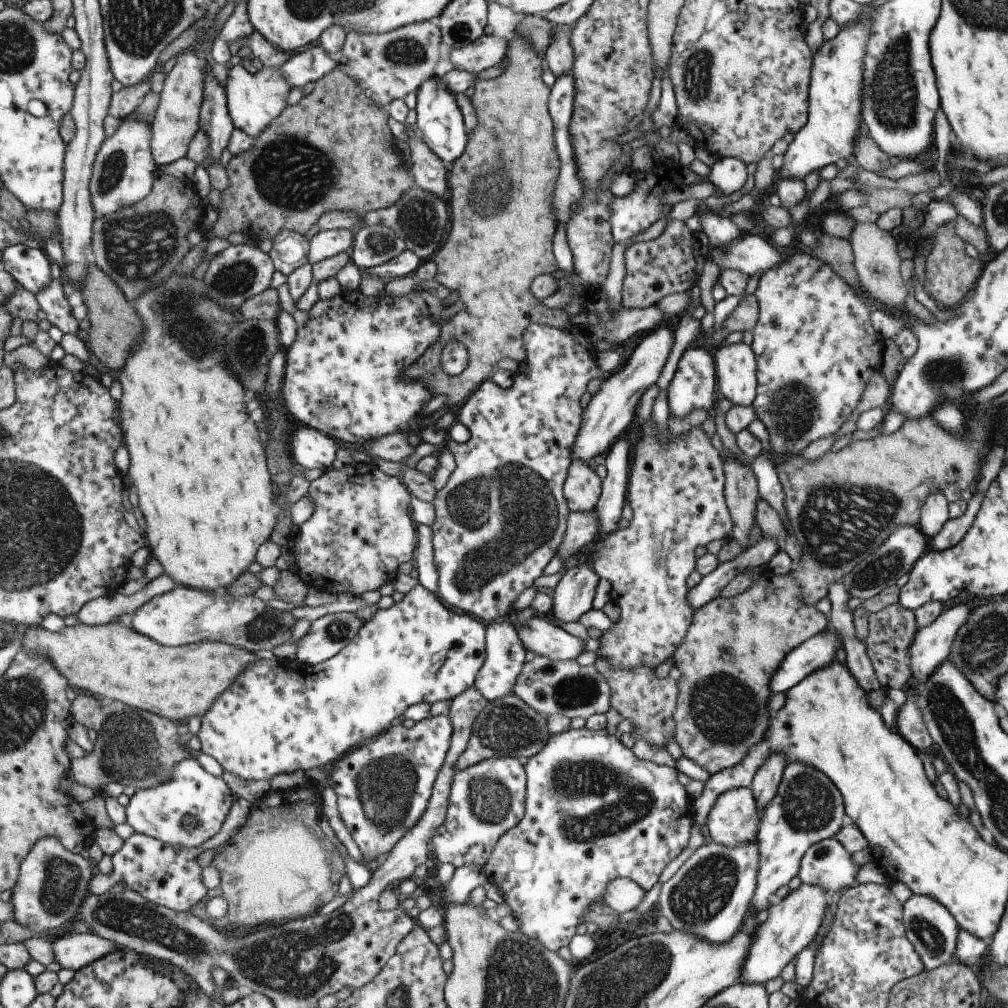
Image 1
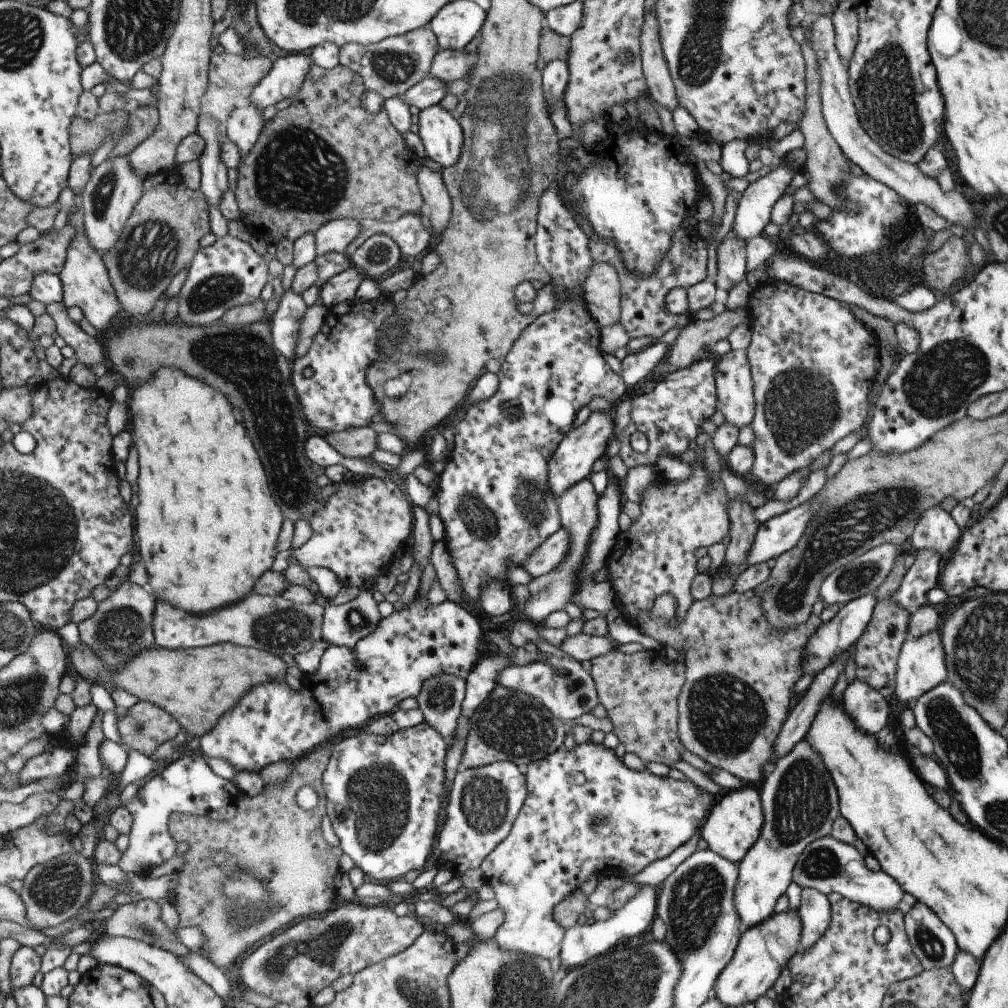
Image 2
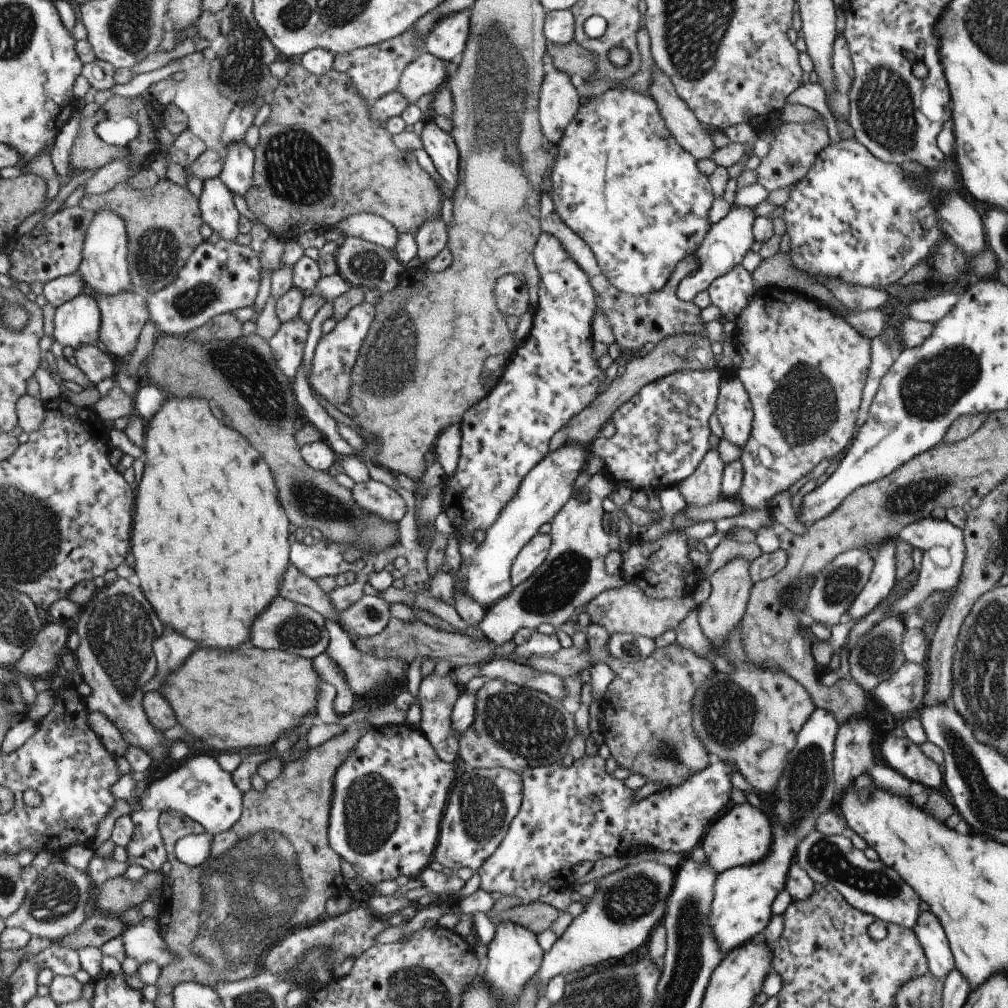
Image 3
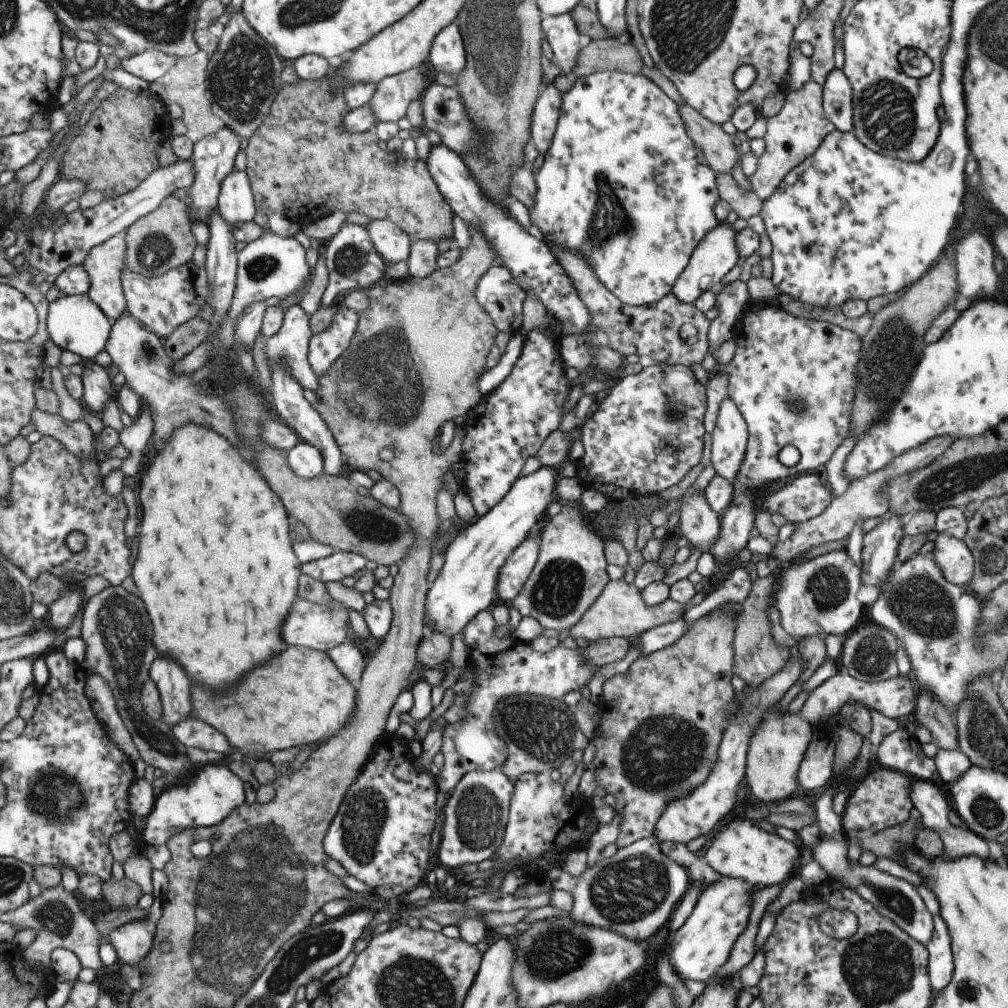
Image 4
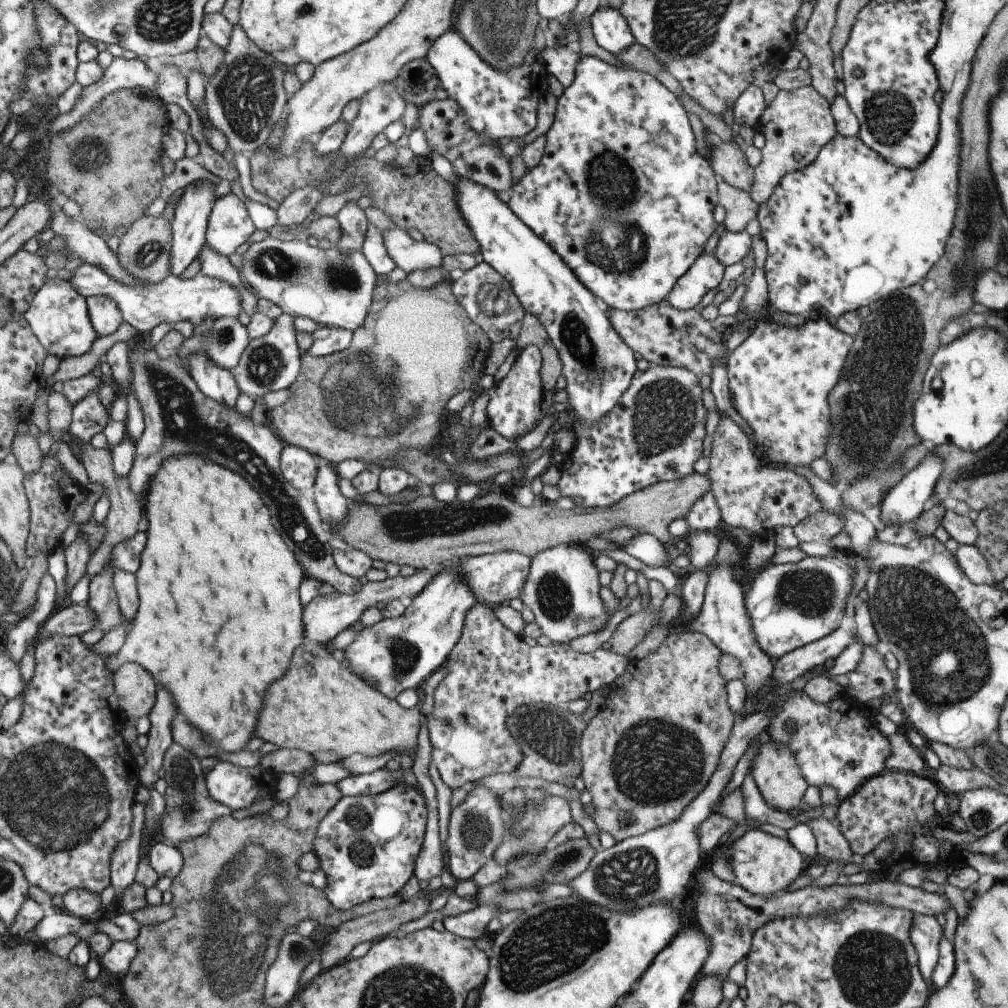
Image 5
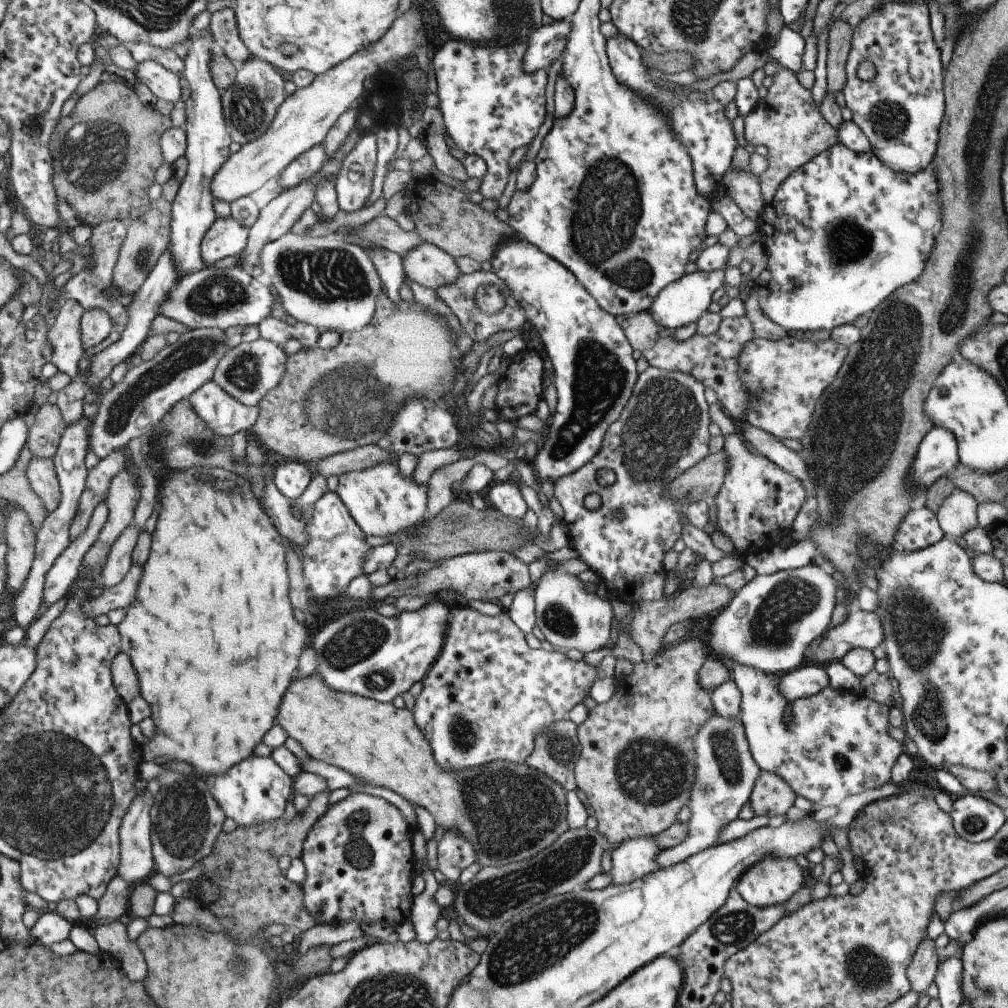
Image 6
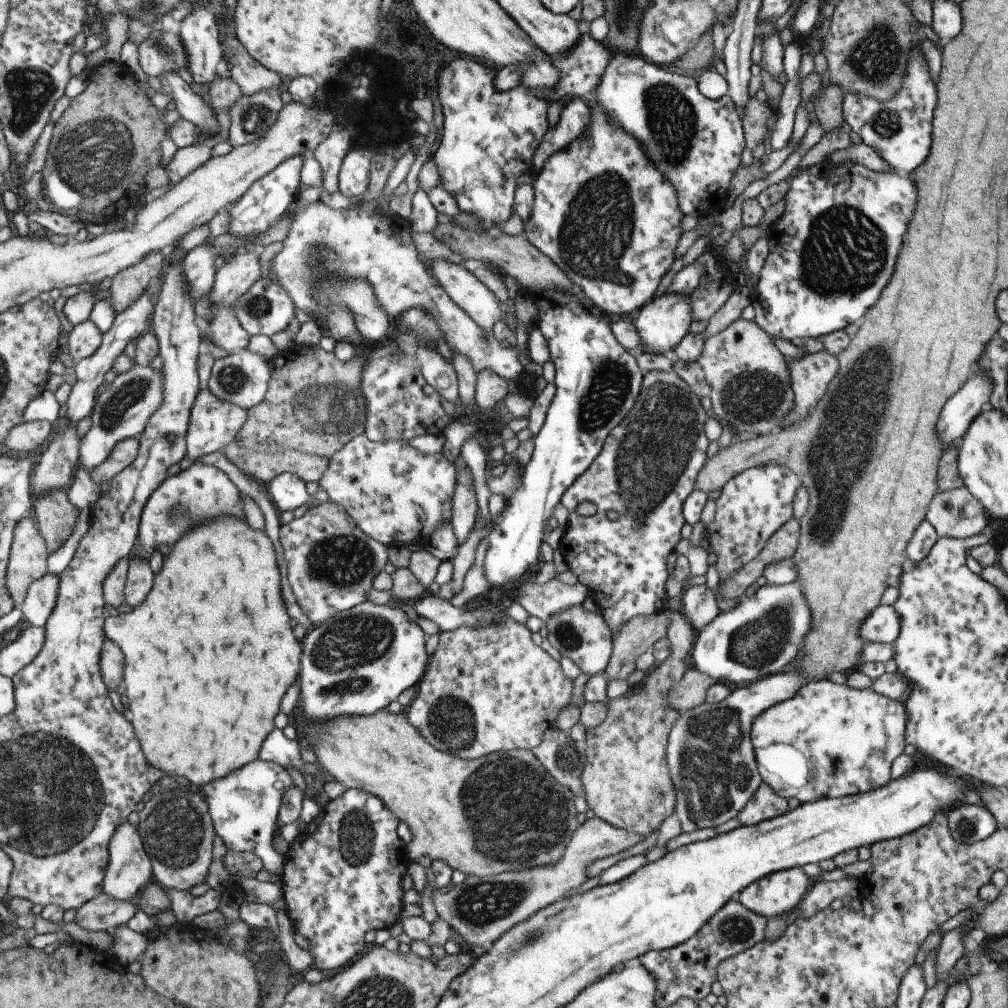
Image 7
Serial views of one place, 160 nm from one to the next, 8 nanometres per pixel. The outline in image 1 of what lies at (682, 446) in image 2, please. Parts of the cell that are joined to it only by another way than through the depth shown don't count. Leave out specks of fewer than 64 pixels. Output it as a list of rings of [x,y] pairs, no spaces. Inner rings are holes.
[[[700,347],[685,349],[677,362],[676,370],[666,389],[668,412],[671,412],[678,420],[684,419],[684,416],[689,414],[689,411],[693,410],[693,408],[702,408],[711,413],[716,389],[713,357]]]

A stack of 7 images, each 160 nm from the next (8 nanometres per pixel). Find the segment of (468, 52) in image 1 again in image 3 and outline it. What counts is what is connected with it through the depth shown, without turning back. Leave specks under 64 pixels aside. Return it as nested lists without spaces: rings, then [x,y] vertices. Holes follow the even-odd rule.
[[[424,51],[400,71],[395,92],[415,105],[421,96],[437,91],[446,83],[445,65]]]

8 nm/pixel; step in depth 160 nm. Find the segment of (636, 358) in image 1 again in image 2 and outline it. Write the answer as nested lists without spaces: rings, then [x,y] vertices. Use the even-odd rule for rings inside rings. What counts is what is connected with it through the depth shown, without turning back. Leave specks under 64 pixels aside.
[[[590,412],[585,422],[571,428],[555,447],[553,454],[547,461],[547,484],[551,495],[555,495],[558,498],[565,489],[588,477],[593,462],[598,458],[604,457],[605,447],[612,440],[613,433],[615,432],[612,423],[612,413]]]

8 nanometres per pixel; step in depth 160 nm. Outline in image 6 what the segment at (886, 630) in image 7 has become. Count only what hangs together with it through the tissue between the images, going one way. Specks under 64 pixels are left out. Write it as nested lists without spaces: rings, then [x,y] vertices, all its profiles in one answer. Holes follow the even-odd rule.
[[[855,607],[838,626],[812,641],[803,659],[817,665],[841,659],[849,650],[860,647],[873,651],[883,640],[883,624],[875,612]]]

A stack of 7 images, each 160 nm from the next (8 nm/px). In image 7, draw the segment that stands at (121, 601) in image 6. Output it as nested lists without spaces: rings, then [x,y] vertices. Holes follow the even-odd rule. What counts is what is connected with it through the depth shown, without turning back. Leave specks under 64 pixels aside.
[[[133,559],[132,561],[128,570],[125,598],[127,598],[127,603],[135,608],[147,598],[147,592],[153,590],[155,574],[147,559]]]

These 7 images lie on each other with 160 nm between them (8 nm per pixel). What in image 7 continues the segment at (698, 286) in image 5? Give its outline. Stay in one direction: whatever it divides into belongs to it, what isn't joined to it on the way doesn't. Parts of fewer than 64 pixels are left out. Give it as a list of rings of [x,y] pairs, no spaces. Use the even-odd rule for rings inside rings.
[[[664,292],[661,296],[653,298],[646,303],[640,310],[635,320],[632,320],[633,328],[637,330],[637,340],[641,342],[641,354],[652,354],[665,356],[665,352],[671,352],[681,338],[688,334],[688,328],[691,324],[691,304],[690,296],[681,296],[681,294],[669,294]]]

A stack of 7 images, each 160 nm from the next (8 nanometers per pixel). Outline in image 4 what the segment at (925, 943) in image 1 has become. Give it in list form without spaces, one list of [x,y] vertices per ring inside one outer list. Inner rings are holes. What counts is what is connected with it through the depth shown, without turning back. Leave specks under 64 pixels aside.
[[[939,914],[932,916],[932,933],[925,948],[928,952],[928,981],[933,994],[939,993],[949,984],[953,972],[950,938]]]

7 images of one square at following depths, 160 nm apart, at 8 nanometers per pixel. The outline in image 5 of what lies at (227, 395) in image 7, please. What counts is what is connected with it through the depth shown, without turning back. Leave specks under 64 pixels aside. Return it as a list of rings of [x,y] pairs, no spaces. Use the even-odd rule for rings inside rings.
[[[282,313],[272,328],[261,338],[251,339],[243,348],[235,367],[231,370],[233,380],[237,384],[238,394],[244,394],[249,398],[263,397],[269,392],[287,389],[289,384],[297,378],[299,371],[300,348],[295,342],[294,318]]]

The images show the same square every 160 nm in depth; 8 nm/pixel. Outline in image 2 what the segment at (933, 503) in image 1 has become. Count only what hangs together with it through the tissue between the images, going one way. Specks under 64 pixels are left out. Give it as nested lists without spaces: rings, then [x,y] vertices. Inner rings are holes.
[[[935,505],[921,513],[906,547],[917,551],[935,551],[944,561],[949,558],[956,542],[961,538],[959,530],[950,513]]]

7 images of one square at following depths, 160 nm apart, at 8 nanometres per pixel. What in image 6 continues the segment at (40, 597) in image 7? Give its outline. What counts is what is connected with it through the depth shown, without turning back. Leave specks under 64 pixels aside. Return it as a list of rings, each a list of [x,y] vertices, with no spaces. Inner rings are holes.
[[[103,500],[97,506],[90,526],[85,530],[85,533],[71,542],[69,548],[61,554],[61,557],[53,564],[53,568],[47,572],[45,588],[43,588],[44,609],[66,598],[65,595],[69,593],[71,584],[75,582],[79,572],[82,570],[81,566],[83,566],[85,554],[99,540],[99,536],[101,536],[108,519],[109,506]]]

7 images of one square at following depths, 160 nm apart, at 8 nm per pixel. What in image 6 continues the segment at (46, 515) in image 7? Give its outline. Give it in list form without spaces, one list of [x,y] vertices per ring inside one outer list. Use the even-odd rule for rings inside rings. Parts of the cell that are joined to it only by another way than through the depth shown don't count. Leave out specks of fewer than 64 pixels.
[[[34,458],[28,464],[27,477],[48,514],[59,508],[62,488],[53,459]]]

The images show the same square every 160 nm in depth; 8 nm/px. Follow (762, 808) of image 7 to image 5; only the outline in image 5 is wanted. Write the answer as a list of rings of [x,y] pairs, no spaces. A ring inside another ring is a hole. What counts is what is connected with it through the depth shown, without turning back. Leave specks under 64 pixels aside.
[[[767,741],[767,744],[763,744],[759,749],[751,764],[751,778],[763,803],[783,814],[800,807],[801,798],[808,788],[805,780],[801,778],[797,762],[793,760],[793,754],[787,748],[777,746],[775,742]]]

